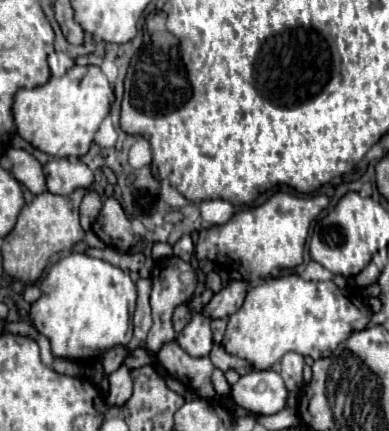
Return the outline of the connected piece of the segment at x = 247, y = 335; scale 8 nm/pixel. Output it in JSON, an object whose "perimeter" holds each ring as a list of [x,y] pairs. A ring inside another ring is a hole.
{"perimeter":[[[296,274],[282,276],[282,278],[270,278],[246,292],[246,298],[240,310],[228,318],[228,330],[224,334],[222,346],[228,354],[238,356],[246,362],[252,362],[254,370],[268,370],[272,364],[280,362],[286,352],[298,352],[302,356],[310,356],[318,360],[334,352],[336,346],[344,342],[352,332],[362,330],[370,322],[370,316],[372,312],[360,296],[340,290],[330,280],[328,282],[306,282]]]}

